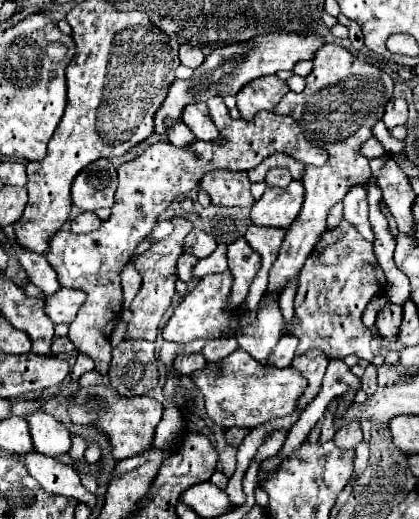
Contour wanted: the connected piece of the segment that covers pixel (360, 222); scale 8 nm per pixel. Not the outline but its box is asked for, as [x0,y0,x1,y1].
[342,183,372,241]

